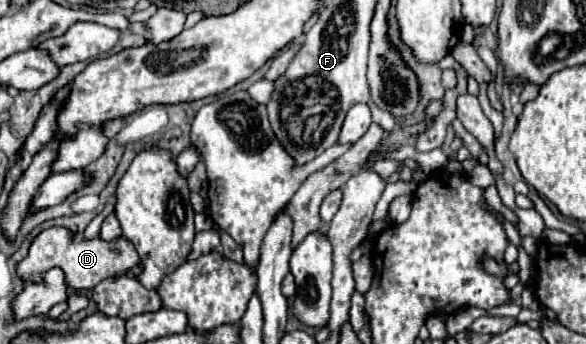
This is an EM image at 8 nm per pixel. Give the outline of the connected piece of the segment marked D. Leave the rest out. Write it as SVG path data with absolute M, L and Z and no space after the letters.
M49 227L41 231L37 237L33 237L27 257L17 263L17 277L23 283L43 283L45 273L57 267L65 275L65 285L81 293L81 291L91 291L97 283L105 279L117 279L127 275L139 263L141 263L141 257L135 245L123 235L111 241L105 241L99 235L93 239L85 239L75 235L75 231L67 227Z

